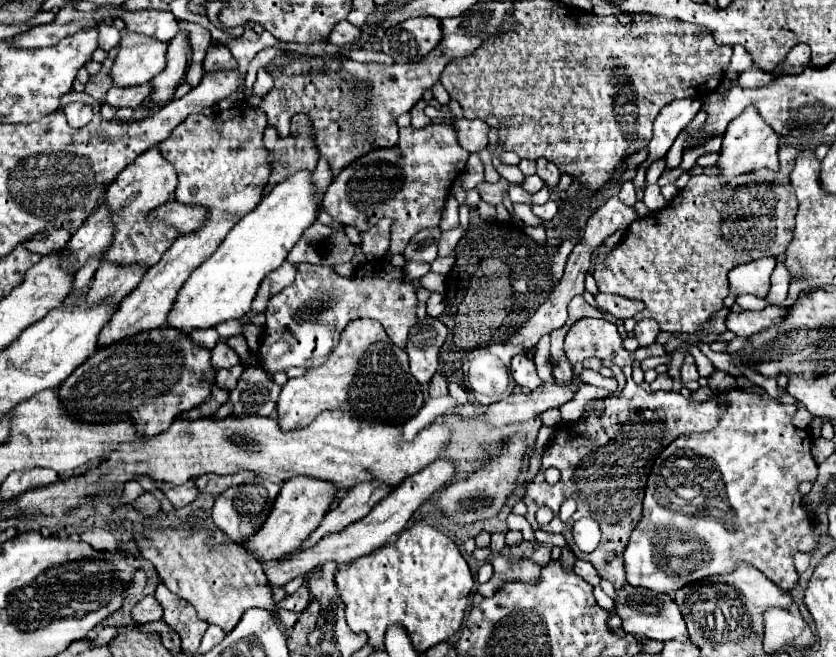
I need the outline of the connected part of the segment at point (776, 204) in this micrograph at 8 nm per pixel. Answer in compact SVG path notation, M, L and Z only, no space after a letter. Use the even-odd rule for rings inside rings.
M784 146L780 148L780 170L760 168L748 174L734 176L730 184L720 184L718 176L698 174L692 176L684 190L676 194L676 198L662 210L650 212L644 218L632 222L626 230L622 242L594 266L594 280L600 292L622 294L626 298L642 300L646 308L642 314L660 324L666 332L686 332L700 334L708 320L724 306L724 298L730 294L728 272L744 262L762 258L762 256L780 256L784 254L790 242L790 228L794 226L794 216L798 210L798 202L792 194L790 172L794 170L796 148Z

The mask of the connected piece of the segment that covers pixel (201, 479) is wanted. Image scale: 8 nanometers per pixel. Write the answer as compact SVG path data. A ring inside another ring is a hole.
M202 474L196 478L196 486L200 492L218 496L218 494L226 492L230 486L234 486L234 478L232 476L218 476L218 474Z

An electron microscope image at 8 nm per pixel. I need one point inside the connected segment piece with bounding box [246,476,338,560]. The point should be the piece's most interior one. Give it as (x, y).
(302, 503)

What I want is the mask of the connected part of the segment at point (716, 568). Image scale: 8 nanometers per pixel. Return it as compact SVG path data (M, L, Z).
M732 388L722 394L726 394L726 404L722 406L718 426L704 434L676 438L660 452L652 466L646 484L644 514L624 552L626 578L632 586L672 592L688 582L724 574L736 562L746 562L780 588L790 590L798 582L792 554L798 550L812 552L816 548L818 534L796 490L800 482L816 478L816 462L810 454L812 436L792 424L796 404L782 404L768 394L746 392L742 388Z

